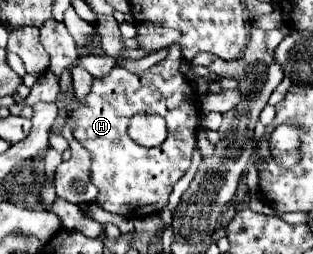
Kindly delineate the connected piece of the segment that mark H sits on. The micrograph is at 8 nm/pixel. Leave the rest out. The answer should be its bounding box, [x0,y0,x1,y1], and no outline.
[67,46,201,218]

